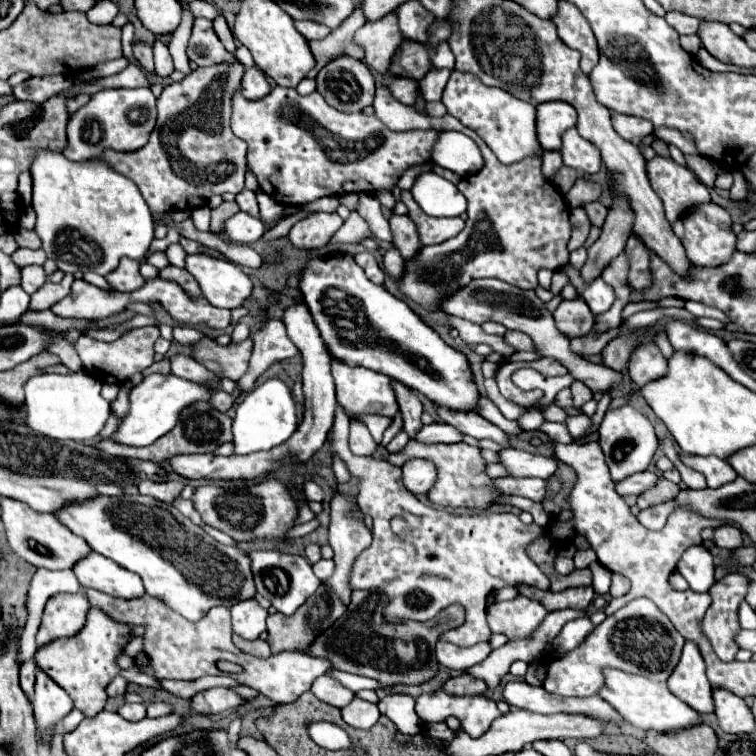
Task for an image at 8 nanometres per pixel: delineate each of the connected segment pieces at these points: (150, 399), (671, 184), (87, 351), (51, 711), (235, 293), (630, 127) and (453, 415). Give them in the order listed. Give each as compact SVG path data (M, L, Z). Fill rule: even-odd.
M148 375L142 379L142 383L138 383L136 387L132 387L130 391L130 411L128 415L120 421L116 433L112 435L112 439L124 443L124 445L138 445L138 447L146 447L152 445L158 437L162 437L164 433L168 433L170 429L174 429L174 425L178 423L180 413L190 407L192 403L198 401L210 401L210 397L216 393L214 381L206 381L206 383L194 383L176 375Z
M654 157L652 161L646 163L646 173L648 173L648 179L652 183L654 193L662 199L662 205L664 205L664 211L666 211L666 219L670 223L676 223L680 217L684 217L694 207L698 207L702 203L710 203L708 187L688 167L682 167L682 165L674 163L670 157L668 159Z
M155 326L138 327L138 329L126 331L124 337L120 337L112 343L84 339L84 341L78 341L74 347L82 359L84 371L88 371L92 377L100 379L102 383L124 383L126 379L130 379L132 373L140 373L155 362L154 343L159 337L160 332Z
M36 669L36 693L32 699L32 707L38 723L38 733L42 737L42 745L48 747L56 723L60 723L72 711L72 699L42 669Z
M206 253L186 255L186 271L198 281L202 295L224 309L240 307L244 297L252 293L252 281L232 261Z
M612 111L612 125L614 125L616 133L620 133L620 137L624 137L628 141L638 141L652 133L652 125L648 121L638 121L638 117L622 115L616 111Z
M436 407L438 415L442 417L444 423L460 429L466 435L472 435L476 439L492 439L498 445L502 445L504 449L512 447L510 437L496 425L492 425L490 421L486 421L482 415L478 413L460 413L460 411L452 411L452 409L444 409L444 407Z

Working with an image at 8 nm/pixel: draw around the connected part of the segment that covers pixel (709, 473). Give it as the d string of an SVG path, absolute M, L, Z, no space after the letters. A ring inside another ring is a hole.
M680 455L680 461L688 467L692 467L694 471L700 471L706 481L708 487L716 489L732 479L736 479L736 471L728 465L728 461L720 461L718 457L694 457L694 455Z

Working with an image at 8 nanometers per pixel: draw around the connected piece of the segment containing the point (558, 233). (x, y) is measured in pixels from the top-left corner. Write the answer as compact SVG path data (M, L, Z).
M378 87L374 95L374 115L394 131L410 129L438 129L438 131L462 131L480 147L484 155L484 167L460 179L458 189L468 199L468 219L466 227L454 237L438 245L424 245L418 253L406 261L404 275L396 281L398 291L422 305L428 311L440 311L440 303L464 289L470 281L482 277L494 277L516 285L520 289L536 289L536 271L548 267L558 269L560 263L568 261L568 205L556 187L542 177L542 159L522 159L512 165L504 165L496 159L490 147L468 127L464 127L452 115L428 117L418 113L414 107L400 103L388 87Z

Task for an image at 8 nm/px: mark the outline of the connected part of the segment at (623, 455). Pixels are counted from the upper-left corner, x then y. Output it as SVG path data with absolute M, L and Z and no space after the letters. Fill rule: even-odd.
M622 405L622 407L616 407L616 409L608 409L602 423L600 423L598 433L600 433L598 441L600 441L604 457L608 461L612 481L620 481L620 479L624 479L624 477L628 477L636 471L644 471L650 465L650 461L654 457L654 451L658 449L658 437L654 433L654 427L632 405Z

